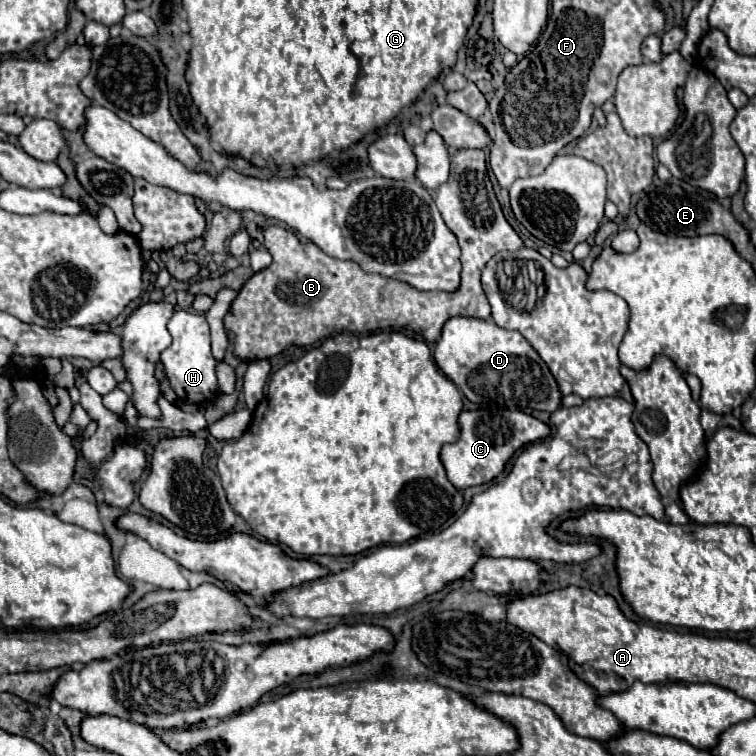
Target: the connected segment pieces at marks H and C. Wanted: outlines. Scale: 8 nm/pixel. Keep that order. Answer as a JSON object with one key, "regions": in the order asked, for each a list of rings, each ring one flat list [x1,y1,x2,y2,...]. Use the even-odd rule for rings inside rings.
{"regions":[[[178,309,168,323,168,331,174,337,174,341,166,349,166,353,162,353,160,361,164,365,166,377,172,385,172,389,176,391,178,399,196,401,198,405,212,401,216,395,220,395,220,391,218,391,216,371,214,371,216,359,212,357,212,351,210,351,210,327,208,327,204,313]],[[474,409,460,413,460,439,454,443,446,443,440,451,442,465,450,483,456,489,466,489,474,485,482,485,498,477,506,465,506,461,514,455,514,451,522,449,530,441,540,441,542,437,550,435,550,427,532,415,522,411,488,411,488,409]]]}

